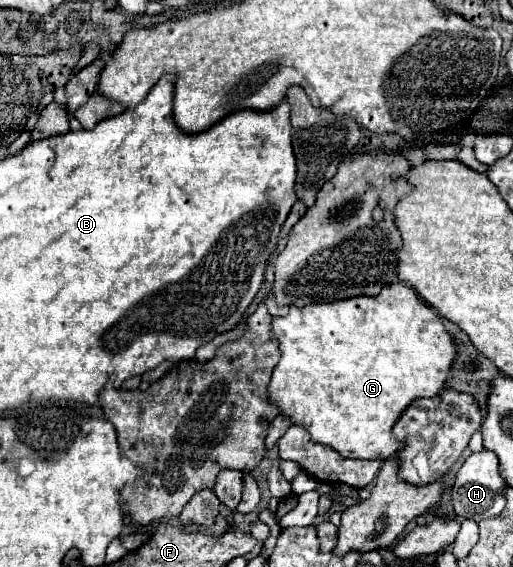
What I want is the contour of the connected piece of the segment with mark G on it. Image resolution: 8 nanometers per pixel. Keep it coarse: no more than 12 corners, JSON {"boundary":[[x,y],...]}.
{"boundary":[[404,282],[272,320],[270,404],[344,458],[456,356]]}

